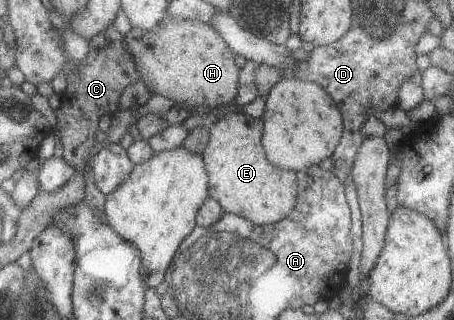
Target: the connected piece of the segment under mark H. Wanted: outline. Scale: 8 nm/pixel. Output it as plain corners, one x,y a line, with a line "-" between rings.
167,17
154,30
133,27
125,36
125,46
132,54
141,81
153,95
161,95
190,108
215,108
232,104
238,96
240,68
236,54
210,23

